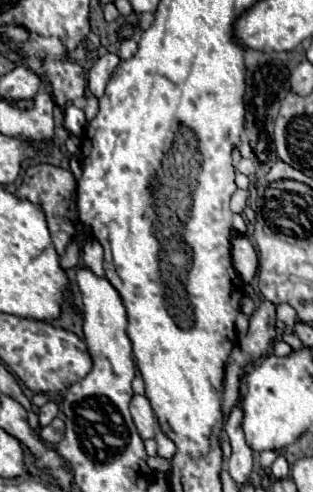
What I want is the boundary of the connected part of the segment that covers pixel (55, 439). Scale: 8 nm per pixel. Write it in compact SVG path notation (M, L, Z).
M56 417L48 427L42 427L38 435L42 441L46 441L50 445L58 445L64 437L64 421L60 417Z

